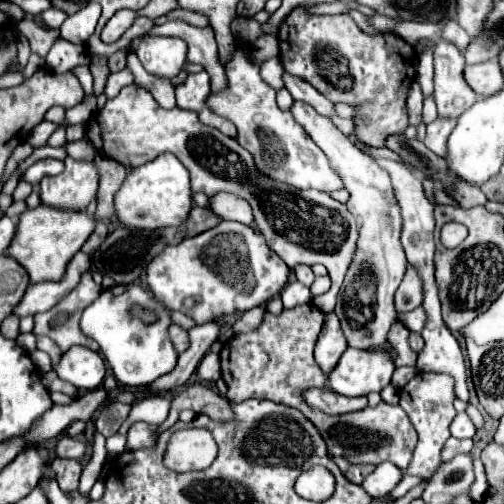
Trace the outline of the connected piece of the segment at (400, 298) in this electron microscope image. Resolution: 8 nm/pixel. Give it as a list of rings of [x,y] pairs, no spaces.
[[[409,266],[401,286],[395,292],[395,310],[397,310],[397,316],[415,310],[417,306],[421,306],[421,302],[423,302],[423,286],[421,286],[421,280],[419,280],[417,272]]]

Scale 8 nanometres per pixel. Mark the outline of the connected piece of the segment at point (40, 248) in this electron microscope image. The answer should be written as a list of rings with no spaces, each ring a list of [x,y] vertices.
[[[41,204],[21,214],[17,222],[15,240],[7,248],[7,254],[25,268],[29,276],[29,284],[57,282],[65,274],[69,260],[79,252],[79,248],[87,242],[93,230],[95,230],[95,220],[87,212],[73,212],[73,210],[61,212],[57,208],[49,208]]]

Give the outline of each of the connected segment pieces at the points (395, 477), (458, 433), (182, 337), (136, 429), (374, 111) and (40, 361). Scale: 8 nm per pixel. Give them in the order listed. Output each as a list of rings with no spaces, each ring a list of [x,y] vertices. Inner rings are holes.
[[[381,462],[373,474],[369,474],[363,482],[363,490],[373,496],[373,498],[381,498],[387,496],[403,478],[403,472],[391,464],[391,462]]]
[[[459,412],[455,416],[455,420],[451,422],[451,436],[455,436],[455,438],[473,438],[475,436],[475,426],[465,412]]]
[[[171,324],[169,326],[169,340],[171,340],[171,344],[173,344],[173,348],[181,354],[187,346],[189,346],[189,338],[187,338],[187,332],[183,330],[183,328],[179,328],[179,326],[175,326],[175,324]]]
[[[135,422],[127,432],[127,450],[139,450],[139,448],[151,448],[157,442],[153,424],[147,422]]]
[[[297,8],[287,16],[287,20],[279,26],[279,50],[281,64],[287,72],[305,78],[313,84],[323,96],[331,102],[345,102],[357,108],[353,116],[357,136],[371,146],[383,146],[383,140],[389,134],[401,134],[407,128],[407,92],[417,76],[417,54],[409,42],[403,42],[395,34],[365,34],[349,14],[333,14],[333,16],[317,16],[309,14],[307,8]]]
[[[34,350],[29,354],[32,362],[36,368],[41,372],[48,372],[51,370],[51,358],[49,355],[41,350]]]

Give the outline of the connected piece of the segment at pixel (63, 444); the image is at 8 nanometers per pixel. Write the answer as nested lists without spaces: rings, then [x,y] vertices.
[[[63,436],[55,442],[53,446],[53,454],[59,458],[83,458],[87,454],[87,444],[83,438],[69,438]]]

